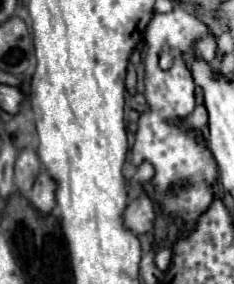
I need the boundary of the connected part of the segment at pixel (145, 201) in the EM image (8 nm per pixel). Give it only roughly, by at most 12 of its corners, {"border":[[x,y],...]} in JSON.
{"border":[[142,194],[124,212],[124,226],[146,234],[156,220],[154,202]]}

